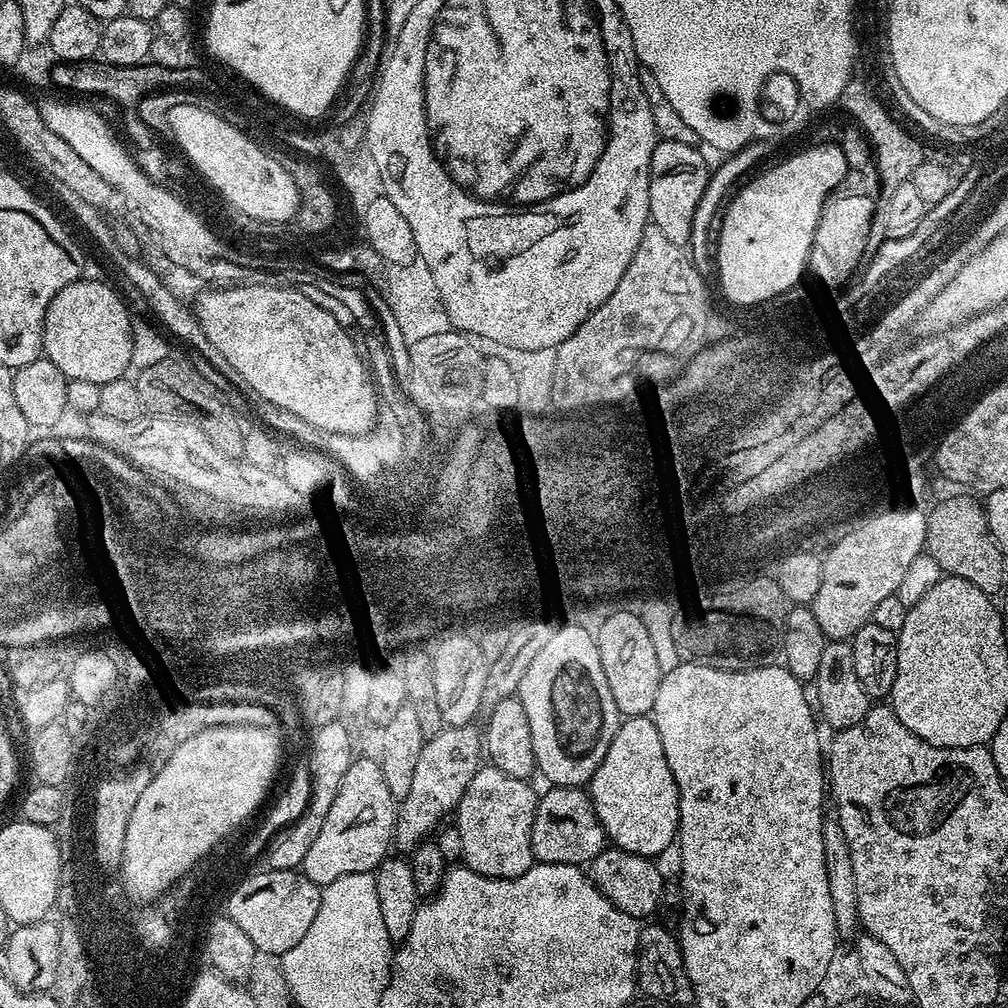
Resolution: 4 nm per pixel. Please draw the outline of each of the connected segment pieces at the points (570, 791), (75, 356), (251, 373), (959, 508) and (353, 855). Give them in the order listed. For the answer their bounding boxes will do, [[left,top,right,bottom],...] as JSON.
[[530,786,606,865],[42,279,134,385],[194,286,378,435],[927,495,1006,594],[302,759,397,886]]

